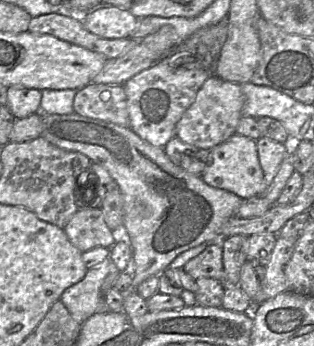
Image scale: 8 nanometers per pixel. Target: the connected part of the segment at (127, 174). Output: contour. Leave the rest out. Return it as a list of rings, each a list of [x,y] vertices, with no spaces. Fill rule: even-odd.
[[[77,113],[72,114],[50,114],[43,115],[43,131],[42,137],[47,139],[50,143],[69,151],[77,151],[83,153],[94,163],[98,163],[103,166],[109,174],[116,181],[117,186],[123,196],[123,206],[124,206],[124,223],[123,223],[123,232],[122,236],[129,242],[132,251],[133,251],[133,260],[128,271],[131,272],[132,282],[127,289],[127,295],[129,293],[136,292],[138,286],[148,278],[152,276],[158,276],[165,269],[169,268],[170,263],[181,253],[196,247],[202,243],[212,243],[212,242],[221,242],[224,238],[221,235],[221,228],[223,224],[231,217],[236,216],[236,212],[240,205],[242,204],[242,198],[236,194],[212,187],[204,182],[202,176],[197,176],[191,174],[174,164],[169,156],[165,153],[163,147],[153,146],[146,140],[142,139],[138,134],[136,134],[130,127],[123,127],[112,122],[106,122],[100,119],[92,119],[89,117],[81,116]]]

